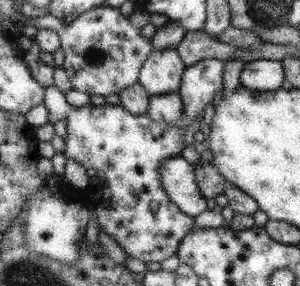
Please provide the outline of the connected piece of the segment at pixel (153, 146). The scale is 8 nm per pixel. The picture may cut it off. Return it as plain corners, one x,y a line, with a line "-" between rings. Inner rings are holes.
204,59
186,67
180,79
179,95
183,103
183,114
175,125
168,123
154,123
148,115
134,115
124,107
116,104
84,104
81,107
70,106
64,95
53,86
46,87
45,98
39,108
39,117
48,123
64,120
66,136
63,139
64,156
74,165
84,166
89,180
83,194
86,198
88,211
97,219
99,231
111,236
122,251
134,258
143,261
160,262
170,255
177,253
182,238
189,234
193,228
193,217
182,212
161,186
158,166
168,157
180,155
183,145
183,133
186,126
195,120
197,115
202,116
204,107
211,103
215,91
223,85
223,64
218,59

